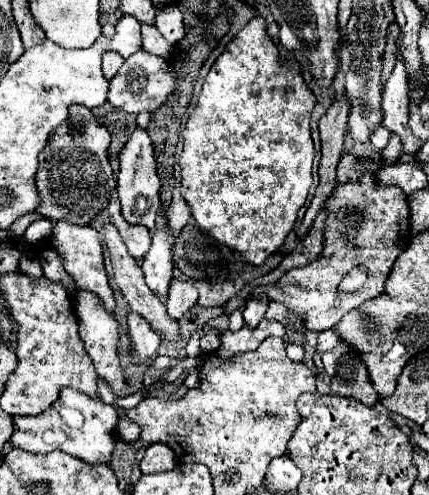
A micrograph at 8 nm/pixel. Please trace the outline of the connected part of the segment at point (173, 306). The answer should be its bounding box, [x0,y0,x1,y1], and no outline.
[167,280,197,320]

